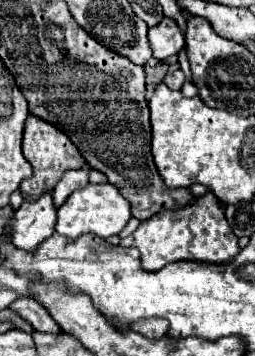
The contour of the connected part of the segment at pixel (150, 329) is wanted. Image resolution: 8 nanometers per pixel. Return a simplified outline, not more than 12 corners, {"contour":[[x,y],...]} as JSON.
{"contour":[[166,319],[134,321],[130,331],[148,339],[162,339],[166,335]]}

